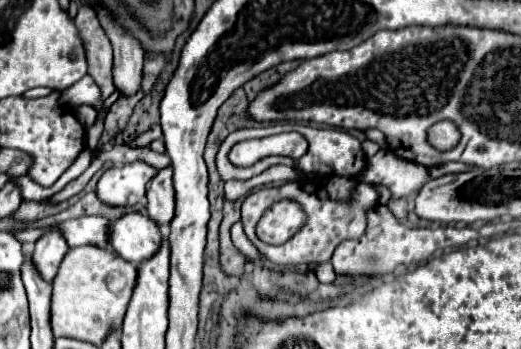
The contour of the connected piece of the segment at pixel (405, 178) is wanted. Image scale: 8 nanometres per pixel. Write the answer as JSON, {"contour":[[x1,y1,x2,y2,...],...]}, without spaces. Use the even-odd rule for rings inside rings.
{"contour":[[379,150,373,158,367,160,367,168,361,178,369,184,385,184,391,190,393,198,405,198,415,196,417,190,425,184,427,170,425,166,393,156,391,150]]}

